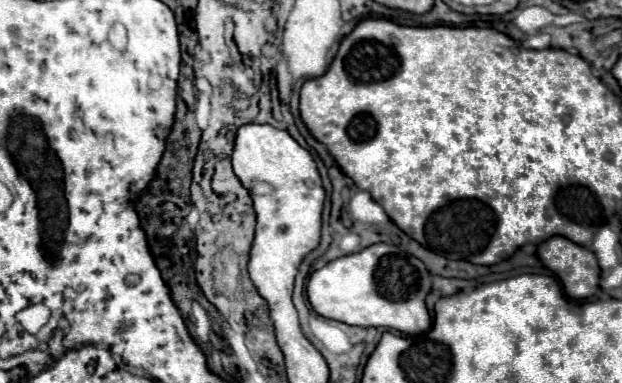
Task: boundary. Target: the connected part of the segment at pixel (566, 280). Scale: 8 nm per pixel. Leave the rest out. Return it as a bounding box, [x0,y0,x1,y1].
[538,237,600,299]

